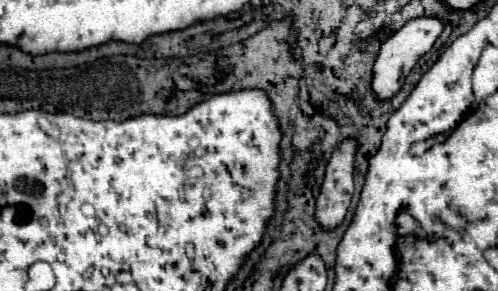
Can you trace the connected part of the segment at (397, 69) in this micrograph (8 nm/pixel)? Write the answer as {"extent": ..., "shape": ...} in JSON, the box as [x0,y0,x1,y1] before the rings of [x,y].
{"extent":[372,16,444,98],"shape":[[[432,16],[412,18],[382,44],[378,60],[374,64],[374,80],[372,80],[372,90],[376,92],[378,98],[392,98],[402,88],[408,72],[414,68],[418,58],[424,56],[434,46],[442,30],[444,30],[444,24],[438,18],[432,18]]]}

